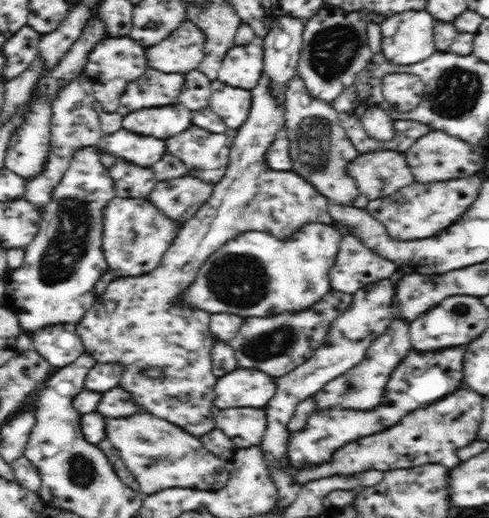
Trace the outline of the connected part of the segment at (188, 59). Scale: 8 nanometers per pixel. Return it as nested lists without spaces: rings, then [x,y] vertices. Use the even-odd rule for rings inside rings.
[[[183,21],[169,37],[145,49],[149,65],[163,73],[187,73],[199,67],[203,59],[205,35],[193,22]]]

